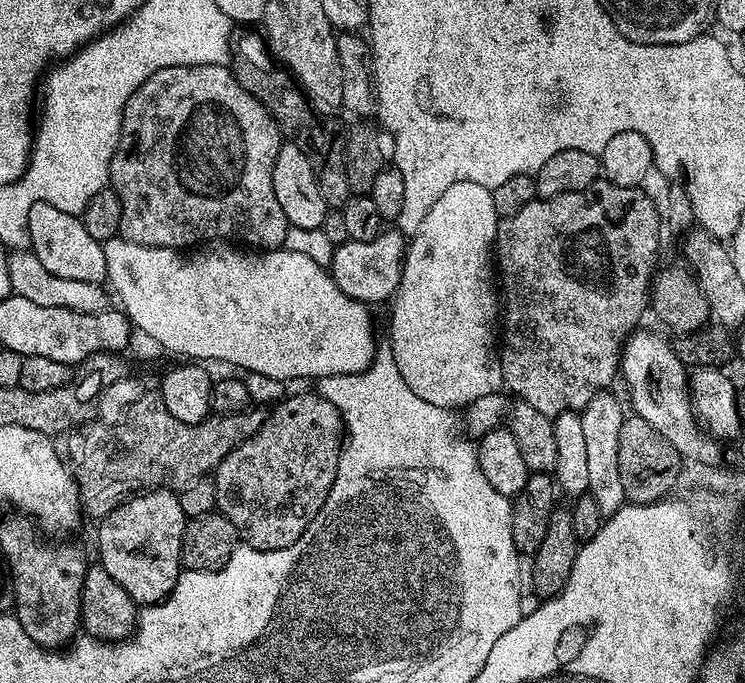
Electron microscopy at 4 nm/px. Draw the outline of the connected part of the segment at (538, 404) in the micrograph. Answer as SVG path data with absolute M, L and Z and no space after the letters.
M601 178L595 180L586 190L567 192L547 198L530 201L518 214L505 216L497 223L496 242L494 245L494 264L498 269L498 284L502 289L502 347L499 349L500 369L504 375L503 387L509 388L523 403L534 406L538 414L555 418L564 412L580 412L587 408L595 396L613 386L612 379L617 379L620 371L622 345L633 332L637 331L640 319L650 308L650 289L652 278L658 271L656 259L660 256L660 226L662 230L662 212L644 193L643 187L627 188L618 186Z

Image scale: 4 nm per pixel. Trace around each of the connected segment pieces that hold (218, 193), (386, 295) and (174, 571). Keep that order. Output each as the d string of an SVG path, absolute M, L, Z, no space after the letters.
M203 64L202 66L170 66L166 70L158 70L130 94L130 102L126 102L122 114L122 130L118 138L118 146L114 150L114 158L110 162L108 179L110 186L118 194L122 202L122 226L120 235L125 240L141 244L147 248L174 248L177 250L196 246L199 240L208 242L239 242L256 250L276 250L284 243L290 227L286 214L282 214L282 206L278 206L278 198L274 198L274 162L278 158L278 150L282 143L282 133L272 113L266 110L254 94L250 94L237 81L231 67L222 64Z
M381 231L380 236L369 244L345 239L344 244L340 242L335 245L330 271L336 283L335 288L342 290L342 294L361 300L369 306L380 304L383 300L391 301L395 297L396 287L400 285L400 275L404 269L406 240L399 231L388 231Z
M154 488L129 496L100 524L98 562L130 594L137 606L161 603L174 590L182 565L180 551L184 541L186 517L175 491Z

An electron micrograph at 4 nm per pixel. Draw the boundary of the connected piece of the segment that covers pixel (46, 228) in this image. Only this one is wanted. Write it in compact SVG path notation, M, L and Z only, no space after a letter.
M38 202L30 206L30 251L50 270L50 274L58 274L58 278L75 278L78 282L94 282L104 284L106 270L106 254L104 244L90 238L83 219L80 216L66 214L66 210L58 210L58 206L50 206L46 202Z

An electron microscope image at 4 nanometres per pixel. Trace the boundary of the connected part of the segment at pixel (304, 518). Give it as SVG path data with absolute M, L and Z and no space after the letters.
M315 391L289 395L265 415L260 429L246 438L215 470L216 506L223 516L234 522L236 535L251 548L273 552L298 542L310 522L322 510L336 477L342 447L342 425L338 410Z

